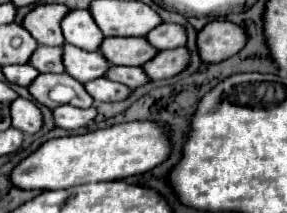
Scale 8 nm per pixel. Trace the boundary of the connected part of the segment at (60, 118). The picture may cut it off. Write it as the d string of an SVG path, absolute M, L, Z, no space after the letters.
M63 104L63 106L57 106L53 110L53 116L55 116L55 124L59 128L65 128L65 130L77 130L77 128L83 128L87 124L91 124L97 116L97 106L93 104L91 108L87 110L81 110L81 108L75 108L75 106L69 106L69 104Z

